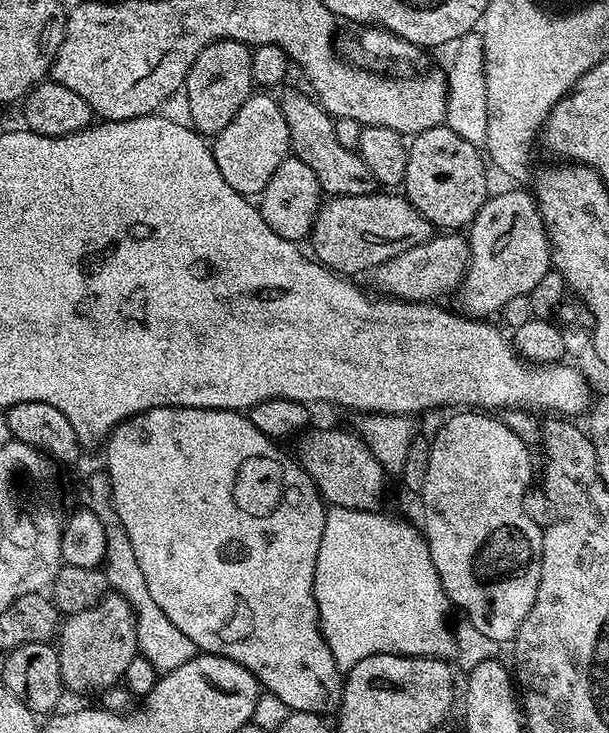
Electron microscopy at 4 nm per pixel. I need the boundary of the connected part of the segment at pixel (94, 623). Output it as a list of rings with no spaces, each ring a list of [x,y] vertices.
[[[109,594],[90,610],[67,617],[58,629],[62,682],[71,692],[97,692],[115,688],[126,677],[127,667],[138,654],[136,615],[126,598]]]

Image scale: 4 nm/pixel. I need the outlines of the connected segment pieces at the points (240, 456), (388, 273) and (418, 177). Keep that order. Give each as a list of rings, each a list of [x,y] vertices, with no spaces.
[[[152,408],[149,412],[140,412],[117,426],[106,441],[106,449],[108,448],[106,475],[108,481],[112,483],[112,508],[118,514],[126,534],[130,538],[130,546],[134,546],[134,558],[138,558],[138,567],[146,578],[146,586],[150,589],[150,598],[154,598],[154,602],[158,602],[162,614],[166,614],[166,618],[170,618],[170,622],[174,622],[174,626],[178,626],[178,630],[182,630],[182,634],[186,634],[186,638],[190,638],[190,642],[194,642],[197,650],[209,656],[230,658],[234,662],[238,662],[238,666],[246,666],[246,670],[250,670],[250,674],[254,674],[254,678],[261,684],[263,691],[269,696],[282,698],[284,705],[291,711],[335,713],[339,709],[340,699],[344,693],[344,681],[334,662],[334,654],[330,654],[330,646],[320,629],[320,615],[314,598],[314,566],[318,562],[318,546],[322,542],[322,530],[326,526],[326,518],[324,517],[326,505],[320,496],[320,491],[316,489],[316,483],[304,473],[304,469],[293,457],[291,460],[276,444],[279,443],[273,437],[262,434],[262,430],[255,428],[243,411],[231,412],[225,408]]]
[[[436,234],[425,244],[414,246],[385,264],[374,269],[376,284],[381,293],[397,300],[411,300],[413,302],[436,302],[439,296],[448,296],[457,291],[464,283],[464,275],[468,269],[470,244],[460,234]]]
[[[447,126],[419,132],[408,144],[403,195],[408,197],[422,218],[432,223],[433,229],[467,229],[490,195],[488,172],[484,166],[486,160],[481,149],[466,142],[466,138],[458,138],[458,134]]]

